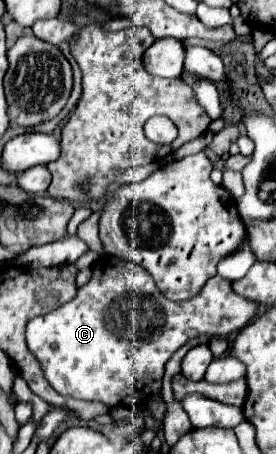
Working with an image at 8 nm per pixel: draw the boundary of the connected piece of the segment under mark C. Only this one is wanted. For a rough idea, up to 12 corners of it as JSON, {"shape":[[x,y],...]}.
{"shape":[[119,256],[27,346],[59,394],[163,420],[165,362],[257,316],[221,276],[171,302]]}

